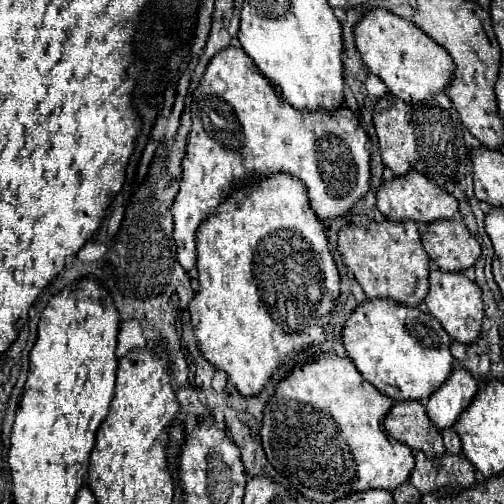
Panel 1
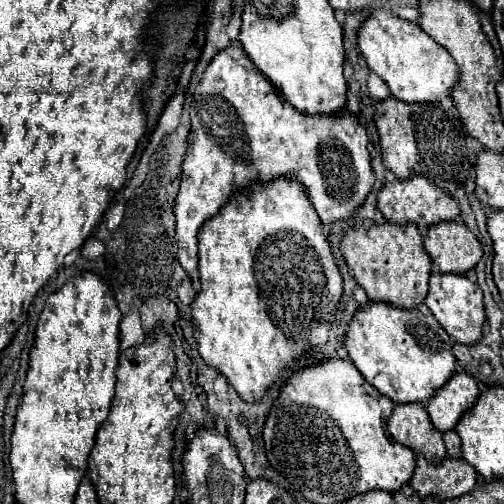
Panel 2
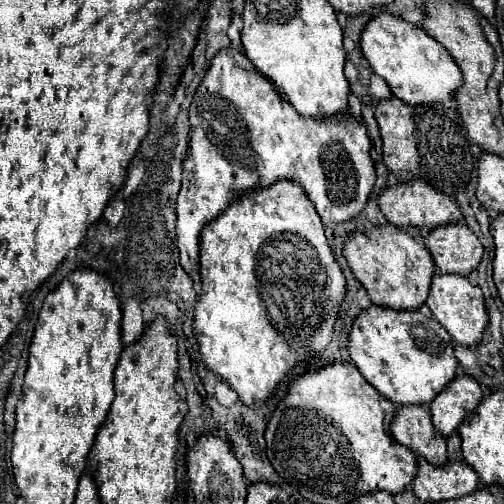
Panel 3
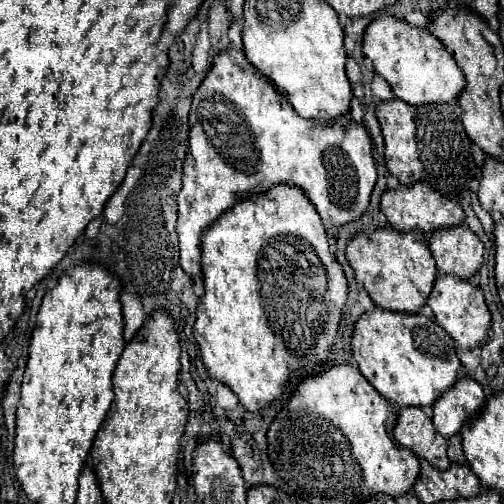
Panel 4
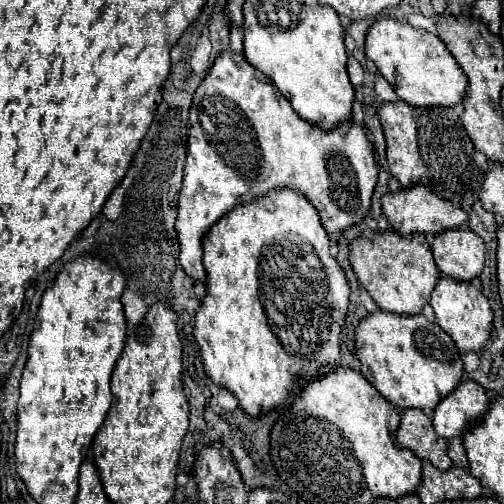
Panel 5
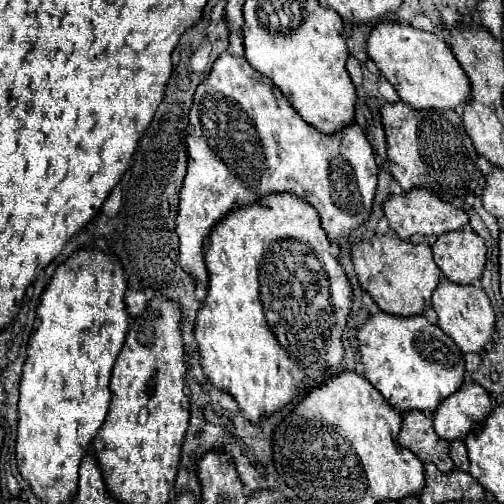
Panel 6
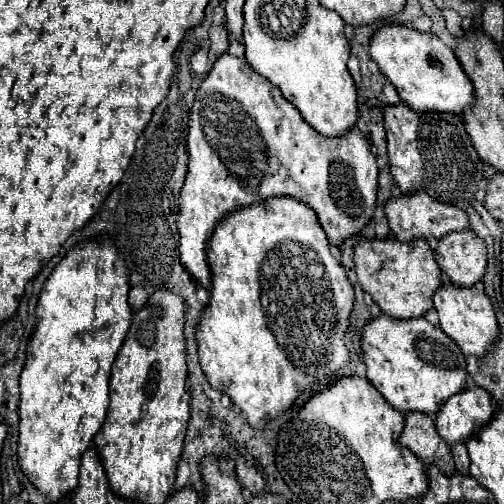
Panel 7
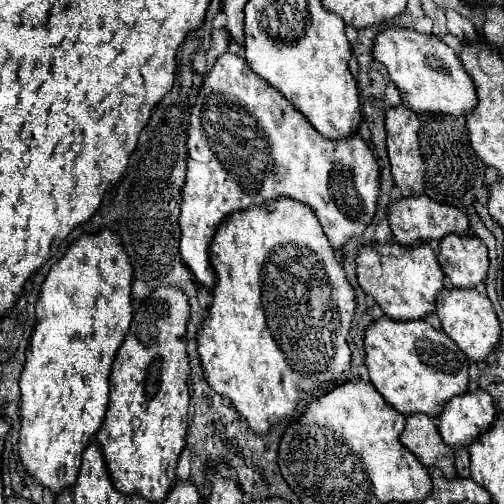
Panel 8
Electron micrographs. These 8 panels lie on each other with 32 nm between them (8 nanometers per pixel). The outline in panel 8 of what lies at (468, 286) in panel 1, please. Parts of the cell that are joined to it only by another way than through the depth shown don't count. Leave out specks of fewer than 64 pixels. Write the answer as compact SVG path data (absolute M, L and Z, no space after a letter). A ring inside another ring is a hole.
M444 288L436 296L436 312L442 322L442 330L458 344L458 348L470 358L470 360L484 360L500 338L500 324L492 310L490 298L478 290L462 290L462 288Z

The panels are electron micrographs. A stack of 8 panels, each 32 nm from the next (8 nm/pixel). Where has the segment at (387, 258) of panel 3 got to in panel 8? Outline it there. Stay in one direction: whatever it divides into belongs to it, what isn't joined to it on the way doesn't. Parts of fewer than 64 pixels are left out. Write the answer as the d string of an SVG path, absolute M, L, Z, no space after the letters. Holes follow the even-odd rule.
M398 242L364 244L356 254L356 274L362 290L394 320L426 318L436 310L436 294L444 288L444 272L428 242L414 242L412 246L402 246Z

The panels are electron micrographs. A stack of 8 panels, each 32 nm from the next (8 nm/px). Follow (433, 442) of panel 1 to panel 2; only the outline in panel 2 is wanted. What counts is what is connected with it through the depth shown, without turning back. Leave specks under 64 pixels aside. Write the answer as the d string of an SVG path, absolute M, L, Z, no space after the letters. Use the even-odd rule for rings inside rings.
M420 402L396 404L386 428L396 442L408 446L414 452L422 452L426 460L436 462L446 456L442 432L436 432L426 408Z

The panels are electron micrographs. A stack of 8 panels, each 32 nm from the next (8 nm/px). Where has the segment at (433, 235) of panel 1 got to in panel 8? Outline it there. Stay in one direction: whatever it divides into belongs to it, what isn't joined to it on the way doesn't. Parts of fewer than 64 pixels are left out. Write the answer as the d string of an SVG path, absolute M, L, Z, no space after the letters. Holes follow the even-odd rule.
M470 232L444 236L436 258L456 288L474 288L486 280L488 250L484 242Z

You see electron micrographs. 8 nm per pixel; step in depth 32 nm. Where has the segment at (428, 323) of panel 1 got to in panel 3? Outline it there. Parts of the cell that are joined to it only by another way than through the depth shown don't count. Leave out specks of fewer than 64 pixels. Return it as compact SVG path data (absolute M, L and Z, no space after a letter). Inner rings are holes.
M372 304L368 310L362 310L360 316L356 316L356 320L352 322L352 328L348 332L348 352L362 376L396 406L430 404L430 400L446 388L446 384L456 376L458 370L450 334L432 316L424 316L418 310L392 310Z

